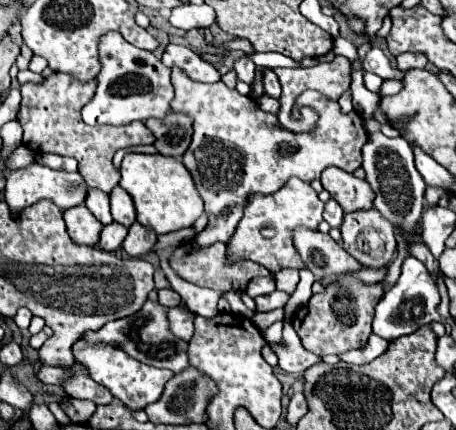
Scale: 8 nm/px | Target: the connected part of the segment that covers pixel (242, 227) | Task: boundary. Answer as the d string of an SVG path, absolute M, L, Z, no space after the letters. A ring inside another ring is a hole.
M290 177L276 193L270 195L254 193L252 197L248 197L248 205L244 207L244 217L240 219L234 235L228 241L228 261L248 259L258 265L264 265L266 269L270 269L270 273L278 273L284 267L302 269L304 263L292 245L292 231L296 225L306 225L308 229L316 229L318 223L322 221L322 211L324 203L318 199L318 193L310 187L310 183L300 181L298 177ZM262 227L274 227L276 237L264 239Z

